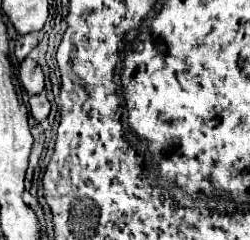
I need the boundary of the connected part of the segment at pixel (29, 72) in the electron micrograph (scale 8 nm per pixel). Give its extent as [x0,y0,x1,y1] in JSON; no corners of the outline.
[19,57,45,95]

